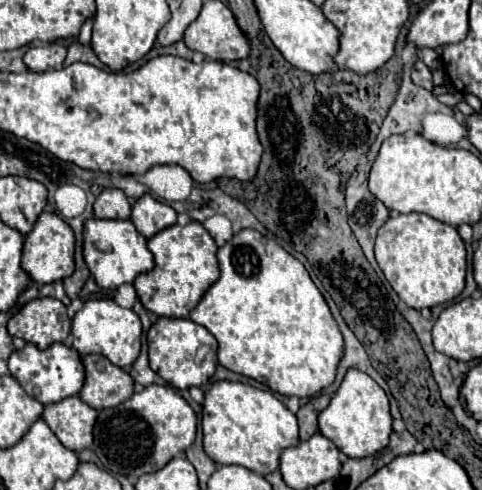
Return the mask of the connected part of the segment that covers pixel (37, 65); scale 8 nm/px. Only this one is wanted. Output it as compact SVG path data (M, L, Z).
M50 42L50 44L34 44L34 46L30 46L22 60L28 66L28 70L44 72L48 68L62 66L64 58L66 58L66 48L62 44Z

